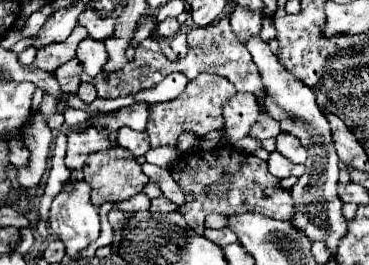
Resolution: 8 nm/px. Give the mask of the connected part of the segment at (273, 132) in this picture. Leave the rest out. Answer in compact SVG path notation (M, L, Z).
M261 114L259 122L257 122L257 128L251 128L249 136L257 138L257 140L267 140L267 138L275 138L279 132L281 132L281 126L277 124L277 120L273 120L267 114Z

